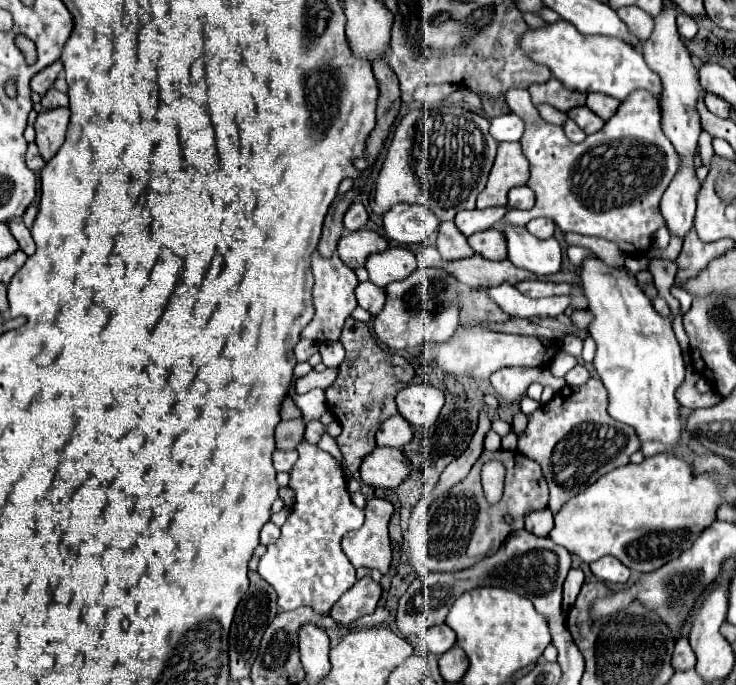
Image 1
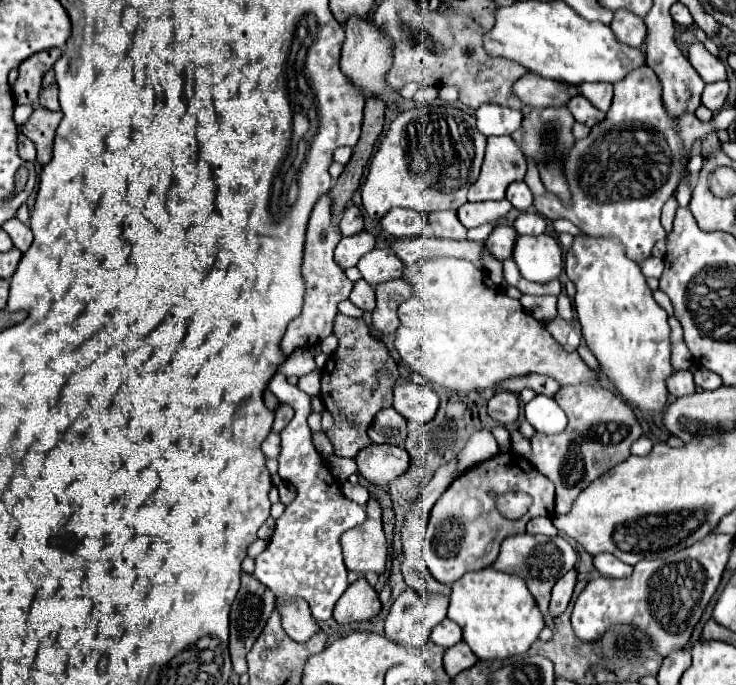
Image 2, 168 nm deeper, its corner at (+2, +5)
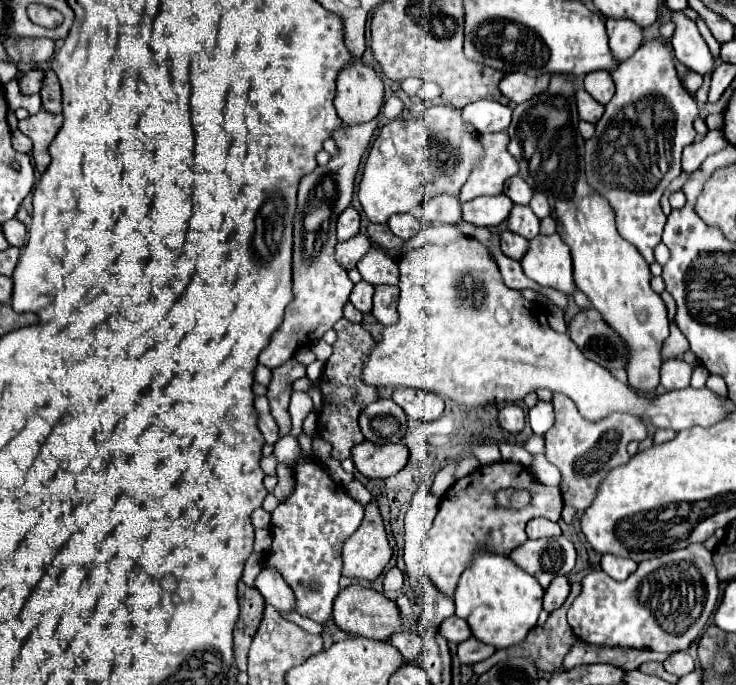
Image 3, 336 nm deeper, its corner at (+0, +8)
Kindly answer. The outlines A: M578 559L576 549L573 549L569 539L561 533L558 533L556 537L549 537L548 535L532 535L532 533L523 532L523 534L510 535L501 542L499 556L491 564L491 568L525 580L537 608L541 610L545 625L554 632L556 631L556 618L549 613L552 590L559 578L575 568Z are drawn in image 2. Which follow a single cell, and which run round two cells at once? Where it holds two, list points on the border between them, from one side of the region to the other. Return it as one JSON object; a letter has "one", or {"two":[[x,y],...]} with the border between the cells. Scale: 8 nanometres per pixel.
{"A":"one"}

